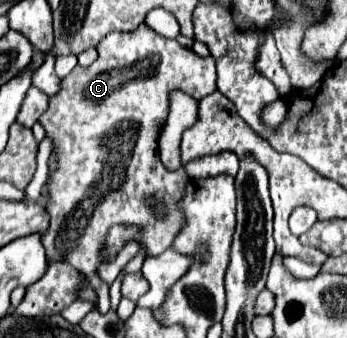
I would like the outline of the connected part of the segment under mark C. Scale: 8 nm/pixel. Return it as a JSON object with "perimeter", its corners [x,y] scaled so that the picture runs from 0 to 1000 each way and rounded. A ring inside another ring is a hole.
{"perimeter":[[[418,68],[378,98],[308,104],[280,133],[280,157],[285,169],[268,192],[222,192],[176,234],[176,263],[141,287],[141,317],[112,346],[130,399],[153,423],[153,459],[164,464],[164,500],[141,512],[135,536],[141,571],[118,589],[118,607],[141,630],[141,678],[118,689],[118,713],[141,772],[187,772],[256,820],[256,837],[280,867],[280,914],[285,926],[308,926],[314,849],[274,808],[291,778],[280,743],[297,731],[308,678],[331,660],[395,666],[406,678],[395,707],[424,731],[424,754],[458,754],[493,725],[504,683],[516,683],[516,660],[527,660],[527,636],[504,624],[504,589],[527,577],[545,524],[527,494],[481,506],[447,453],[447,399],[458,399],[458,376],[481,358],[487,334],[487,269],[522,263],[539,281],[579,293],[625,269],[625,216],[608,169],[573,169],[562,151],[522,139],[504,115],[435,92]],[[452,618],[476,618],[476,636],[447,648]]]}

